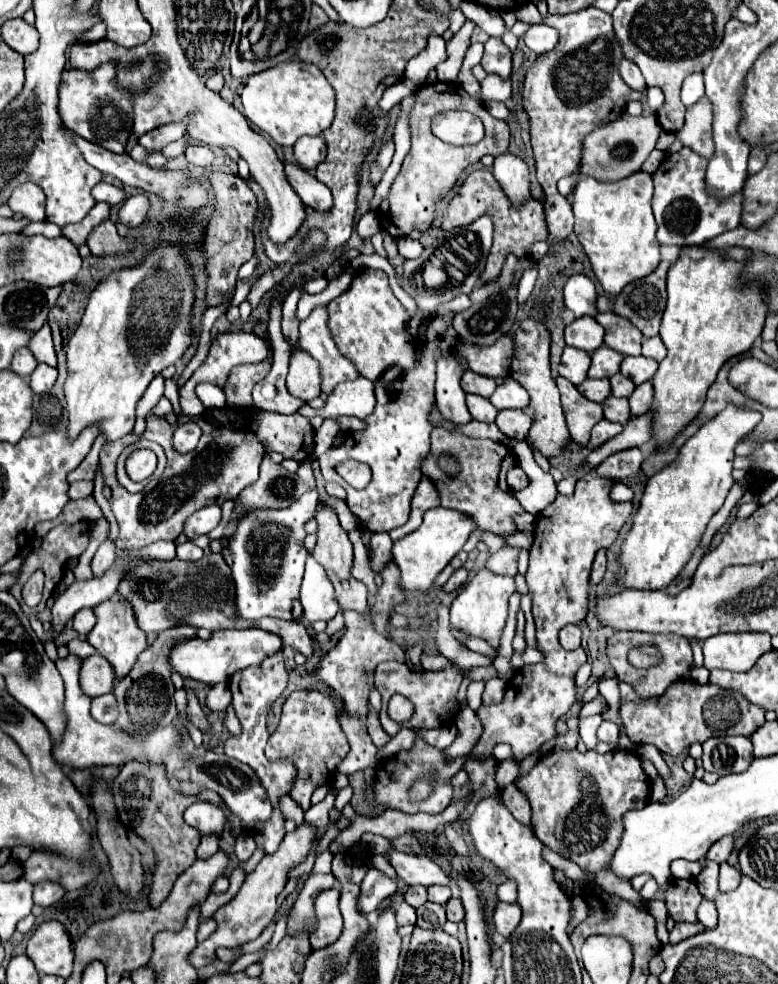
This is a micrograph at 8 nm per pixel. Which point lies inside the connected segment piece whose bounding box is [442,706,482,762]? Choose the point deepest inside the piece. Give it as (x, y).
(469, 724)

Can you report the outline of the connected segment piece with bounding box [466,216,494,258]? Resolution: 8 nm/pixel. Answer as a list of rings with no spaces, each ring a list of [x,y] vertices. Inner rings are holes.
[[[488,216],[484,218],[478,218],[476,222],[472,222],[470,226],[466,226],[466,230],[472,230],[476,236],[478,236],[478,242],[480,242],[480,252],[482,252],[482,258],[488,254],[490,246],[492,246],[492,232],[494,232],[494,226],[492,226],[492,220]]]

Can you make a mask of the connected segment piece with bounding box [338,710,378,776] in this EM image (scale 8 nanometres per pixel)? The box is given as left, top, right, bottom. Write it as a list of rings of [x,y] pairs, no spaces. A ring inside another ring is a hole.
[[[345,710],[340,712],[340,726],[348,736],[350,742],[350,752],[346,754],[344,762],[340,762],[338,772],[340,774],[354,774],[358,770],[366,770],[376,766],[376,746],[372,744],[370,736],[366,734],[366,726],[356,718],[348,717]]]

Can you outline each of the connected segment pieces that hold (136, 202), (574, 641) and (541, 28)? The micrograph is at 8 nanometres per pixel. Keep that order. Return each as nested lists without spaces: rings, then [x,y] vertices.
[[[134,194],[134,196],[126,198],[124,204],[120,206],[120,212],[118,212],[120,222],[126,224],[128,228],[136,228],[146,220],[148,208],[150,208],[148,196],[146,194]]]
[[[566,624],[560,630],[560,644],[566,650],[576,650],[580,646],[580,640],[582,640],[582,628],[578,624]]]
[[[534,24],[524,36],[526,46],[536,54],[546,54],[558,42],[558,30],[548,24]]]

